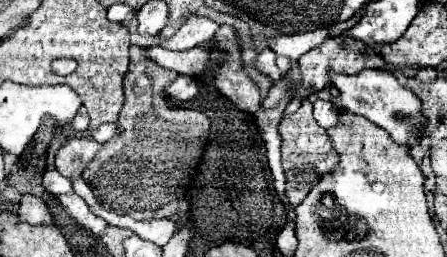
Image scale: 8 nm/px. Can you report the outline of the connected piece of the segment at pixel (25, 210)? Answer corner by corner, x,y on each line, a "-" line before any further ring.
24,195
20,199
20,209
18,215
22,221
36,225
36,223
52,223
52,215
46,207
46,203
34,195

